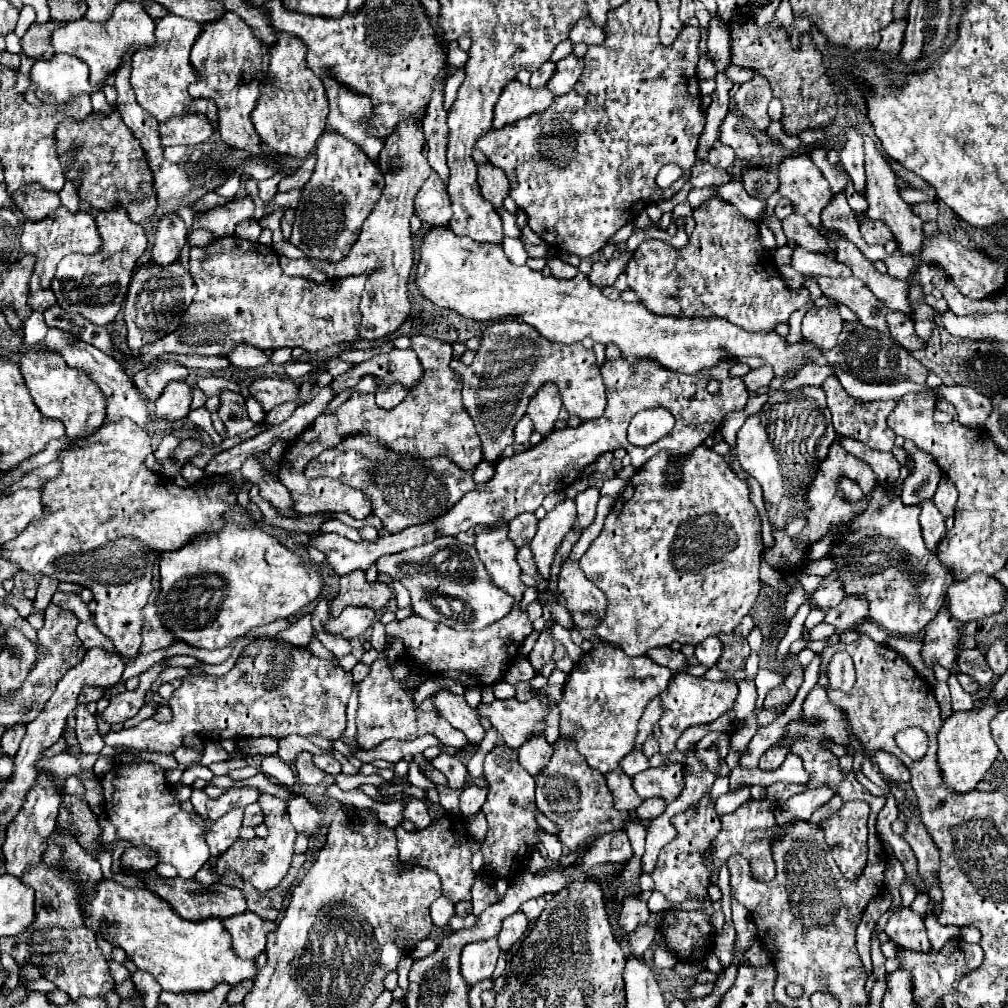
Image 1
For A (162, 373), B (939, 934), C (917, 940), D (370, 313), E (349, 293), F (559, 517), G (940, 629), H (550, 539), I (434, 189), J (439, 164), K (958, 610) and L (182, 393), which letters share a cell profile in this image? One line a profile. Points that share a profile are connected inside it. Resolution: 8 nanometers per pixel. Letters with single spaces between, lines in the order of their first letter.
A
B
C
D
E
F H
G
I
J
K
L

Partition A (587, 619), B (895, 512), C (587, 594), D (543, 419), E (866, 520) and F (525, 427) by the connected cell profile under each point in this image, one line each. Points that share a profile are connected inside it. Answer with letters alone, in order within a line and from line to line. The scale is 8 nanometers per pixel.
A C
B E
D
F

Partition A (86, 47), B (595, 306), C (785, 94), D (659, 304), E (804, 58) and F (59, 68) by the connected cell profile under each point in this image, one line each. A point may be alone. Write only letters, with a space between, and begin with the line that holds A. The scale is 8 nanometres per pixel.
A
B
C E
D
F

